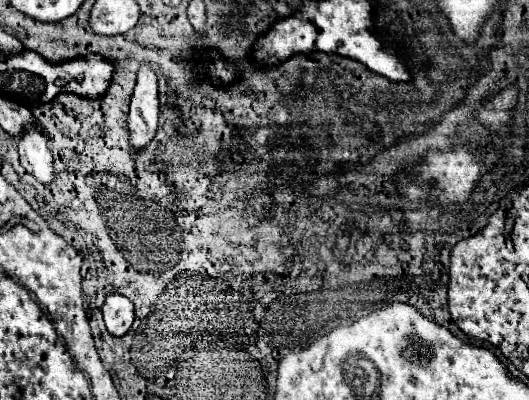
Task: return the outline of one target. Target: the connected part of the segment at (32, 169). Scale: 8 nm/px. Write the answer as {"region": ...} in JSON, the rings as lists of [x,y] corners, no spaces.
{"region":[[[28,128],[24,136],[18,140],[18,152],[20,162],[34,178],[38,178],[44,184],[50,184],[54,180],[52,172],[52,154],[46,146],[48,138],[38,128]]]}

